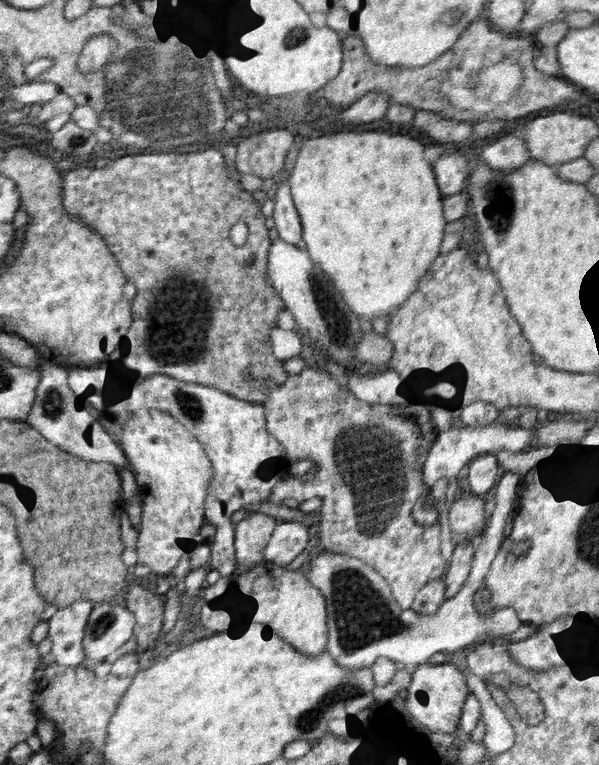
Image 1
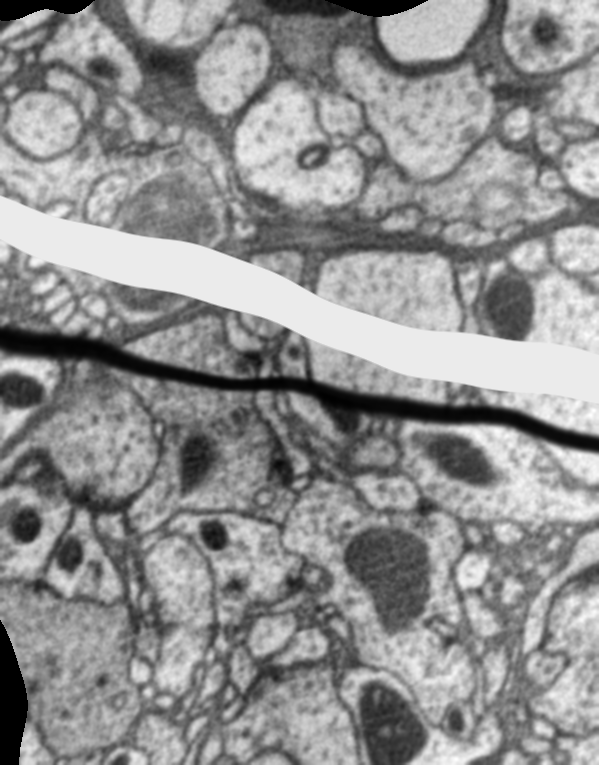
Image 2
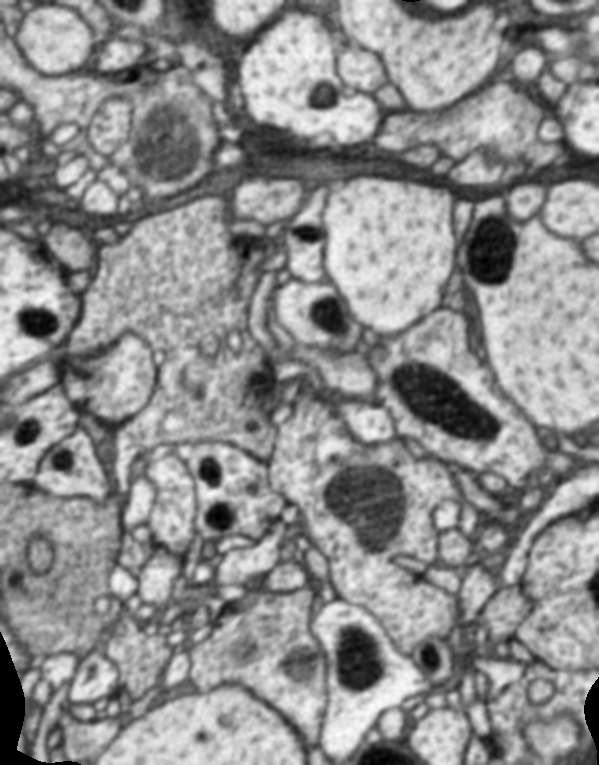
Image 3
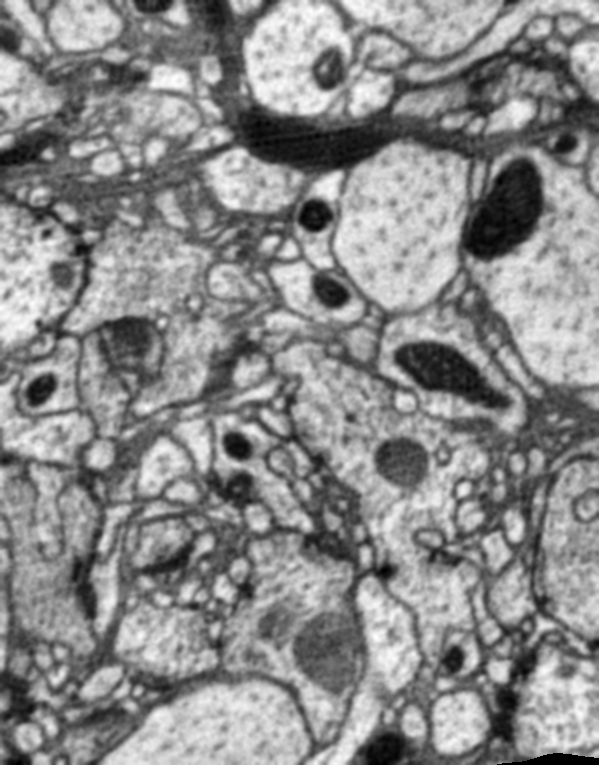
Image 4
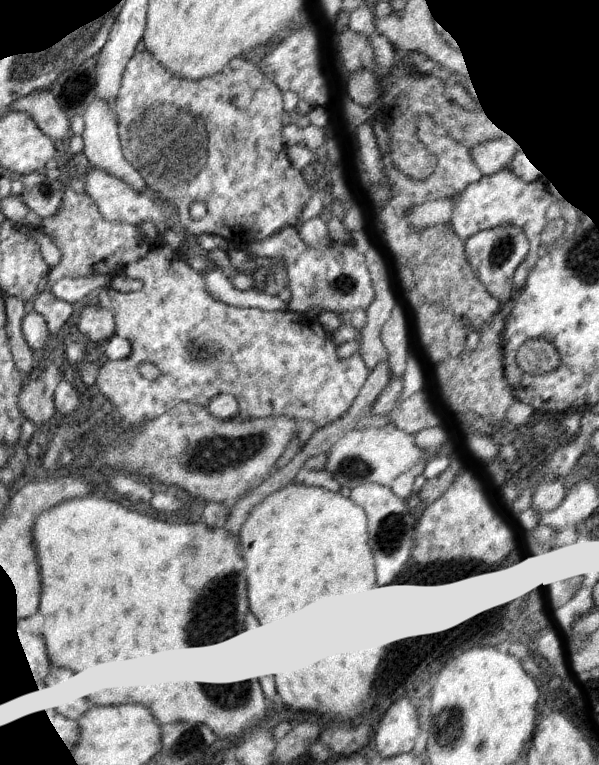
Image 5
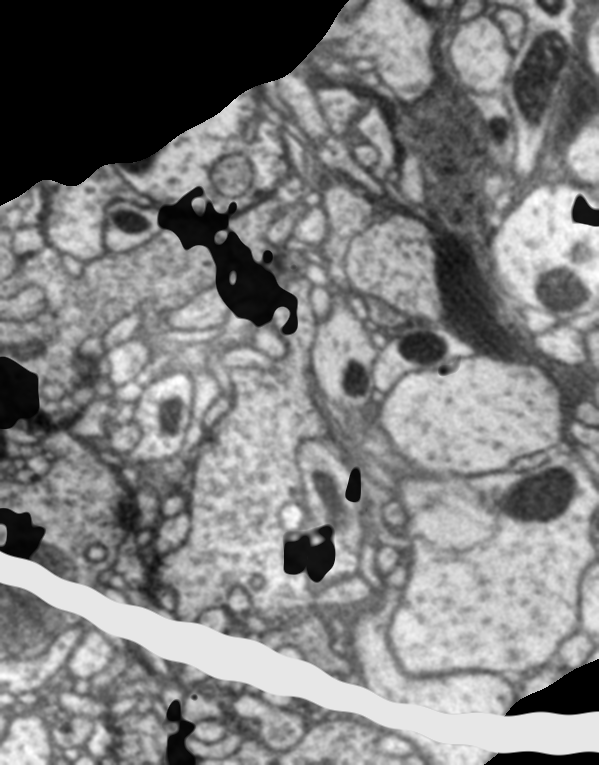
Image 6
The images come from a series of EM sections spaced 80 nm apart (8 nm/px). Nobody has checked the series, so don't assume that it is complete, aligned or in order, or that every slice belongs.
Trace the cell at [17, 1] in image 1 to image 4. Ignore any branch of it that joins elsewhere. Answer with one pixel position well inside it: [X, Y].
[80, 22]

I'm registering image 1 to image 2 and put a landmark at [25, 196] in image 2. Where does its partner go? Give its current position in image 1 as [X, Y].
[16, 46]

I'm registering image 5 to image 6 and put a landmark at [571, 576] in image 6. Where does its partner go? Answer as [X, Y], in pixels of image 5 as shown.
[138, 700]

